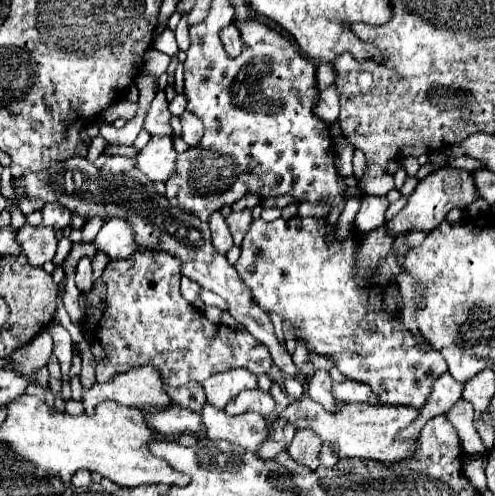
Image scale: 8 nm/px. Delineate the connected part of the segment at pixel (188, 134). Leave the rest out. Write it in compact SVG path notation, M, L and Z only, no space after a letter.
M188 110L180 116L180 122L182 122L182 140L188 146L198 144L198 140L202 138L202 132L204 132L202 122L192 112L188 112Z

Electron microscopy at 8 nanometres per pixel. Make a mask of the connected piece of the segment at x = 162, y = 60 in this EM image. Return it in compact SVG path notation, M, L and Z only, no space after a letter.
M150 48L150 50L144 54L144 72L148 72L148 76L158 78L160 74L166 74L168 62L170 62L170 56L158 52L156 48Z

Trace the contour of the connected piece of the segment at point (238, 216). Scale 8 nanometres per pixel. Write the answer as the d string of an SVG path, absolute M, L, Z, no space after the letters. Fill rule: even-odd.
M246 208L246 210L240 210L240 212L232 212L226 222L228 222L228 228L230 228L230 234L234 238L234 244L240 246L248 226L250 226L250 220L252 220L252 212Z

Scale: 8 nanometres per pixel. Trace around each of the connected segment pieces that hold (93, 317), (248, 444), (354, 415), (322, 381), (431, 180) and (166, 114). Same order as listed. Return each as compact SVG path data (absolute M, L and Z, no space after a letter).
M138 250L130 258L110 260L104 274L106 298L98 308L88 308L82 320L84 336L90 344L92 354L96 356L96 380L106 382L114 372L126 372L138 366L154 366L160 372L160 378L166 386L184 386L188 382L204 382L208 376L232 370L246 368L252 374L266 374L272 366L268 348L258 342L248 330L228 328L224 324L212 324L204 314L192 308L180 294L180 260L154 250Z
M206 404L202 410L202 424L204 424L204 436L238 444L250 452L256 452L256 448L268 436L266 420L256 412L228 416L224 410Z
M342 402L338 412L322 412L312 418L300 418L294 426L298 430L310 428L314 434L320 436L322 444L332 448L332 454L338 460L344 458L372 458L382 462L402 460L414 452L414 442L394 442L394 434L408 426L416 418L418 410L408 406L372 406L372 404L350 404Z
M316 370L314 376L308 382L308 394L322 406L326 406L326 410L334 410L334 398L330 394L332 388L332 378L326 370Z
M440 168L418 182L414 192L408 196L408 204L392 220L386 220L384 228L392 238L402 236L406 232L432 232L454 206L466 208L476 198L478 192L474 186L474 176L470 172L460 168Z
M158 86L156 88L156 96L146 112L144 118L144 130L148 130L152 136L160 134L160 136L170 136L172 128L170 128L170 110L168 110L168 100L164 96L164 90Z

